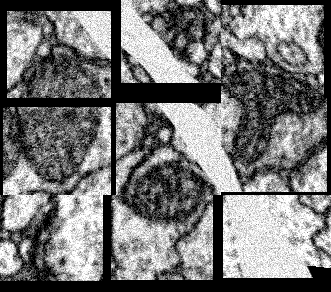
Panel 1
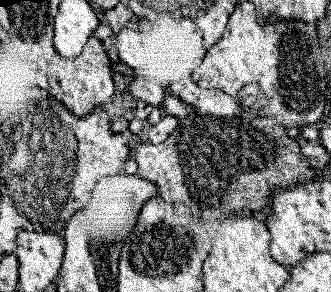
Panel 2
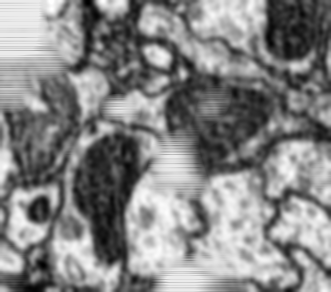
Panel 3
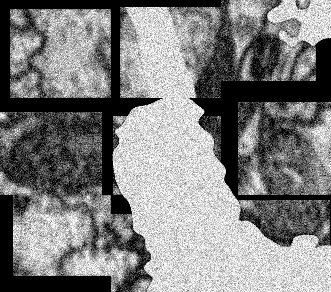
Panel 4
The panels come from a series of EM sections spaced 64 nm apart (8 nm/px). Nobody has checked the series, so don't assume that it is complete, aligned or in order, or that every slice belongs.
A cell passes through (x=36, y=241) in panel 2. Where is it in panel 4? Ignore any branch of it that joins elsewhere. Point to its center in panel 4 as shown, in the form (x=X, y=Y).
(x=269, y=63)

